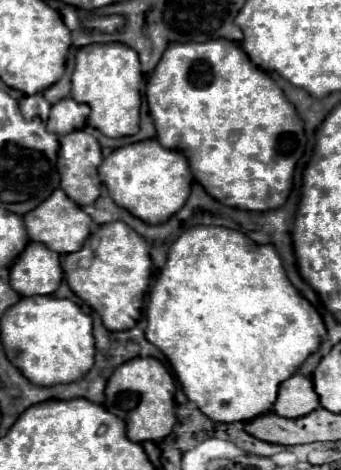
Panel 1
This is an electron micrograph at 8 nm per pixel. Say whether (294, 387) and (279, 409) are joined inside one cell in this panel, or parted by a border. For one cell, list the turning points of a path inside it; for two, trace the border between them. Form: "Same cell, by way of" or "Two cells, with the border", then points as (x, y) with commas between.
Same cell, by way of (286, 397)

